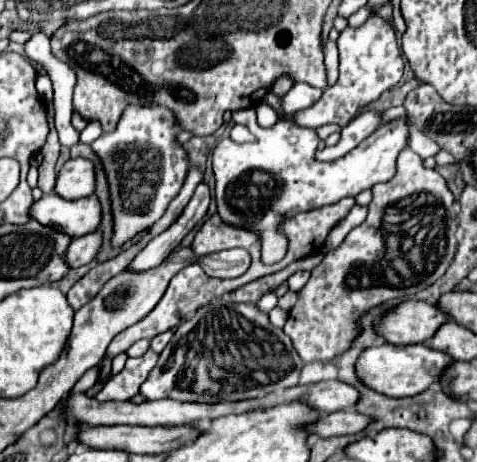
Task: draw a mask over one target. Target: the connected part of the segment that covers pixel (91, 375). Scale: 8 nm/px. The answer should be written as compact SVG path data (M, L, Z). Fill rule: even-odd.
M101 362L99 366L95 366L95 368L87 370L87 372L81 376L81 380L73 386L73 390L77 390L77 392L87 392L89 388L93 388L93 384L95 384L95 382L97 382L97 378L99 378L101 366L103 366L103 362Z

